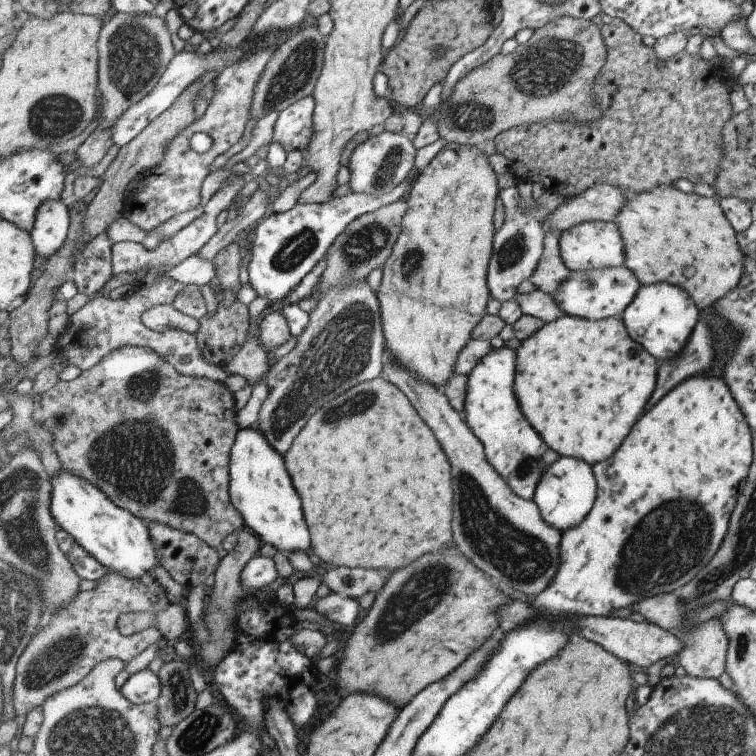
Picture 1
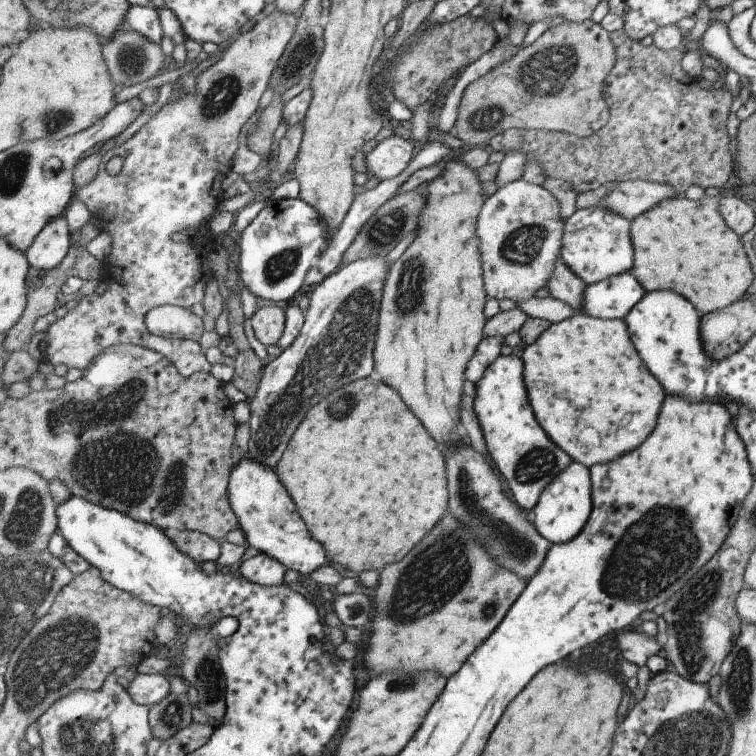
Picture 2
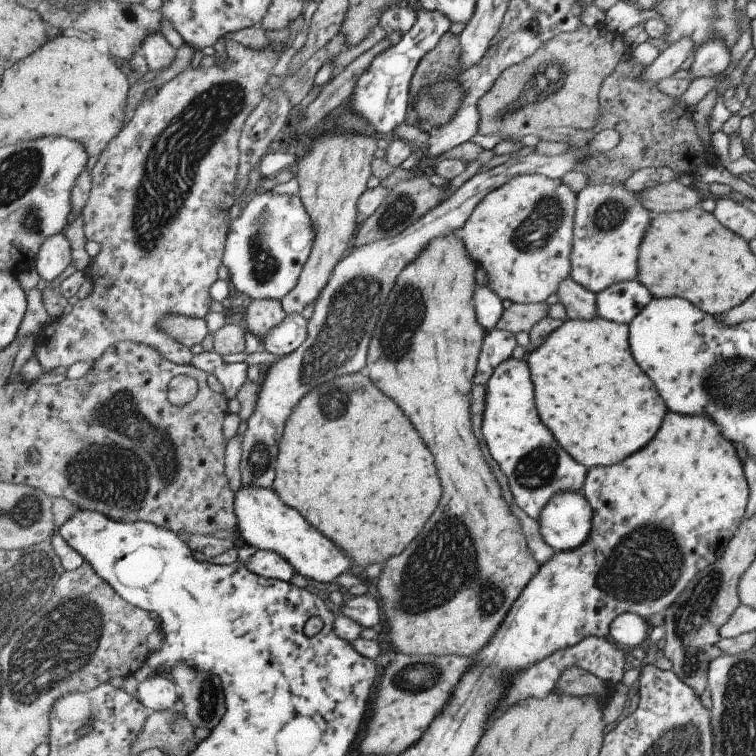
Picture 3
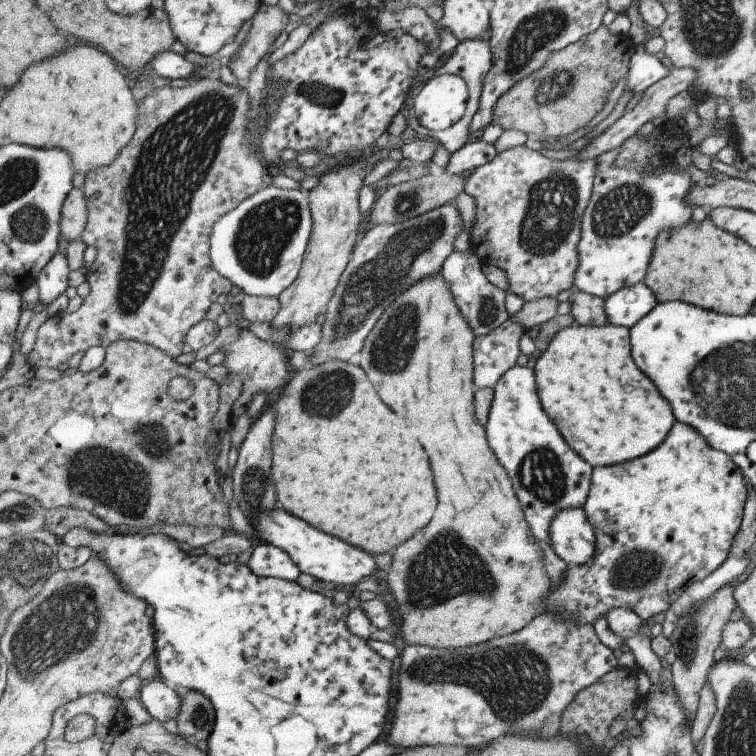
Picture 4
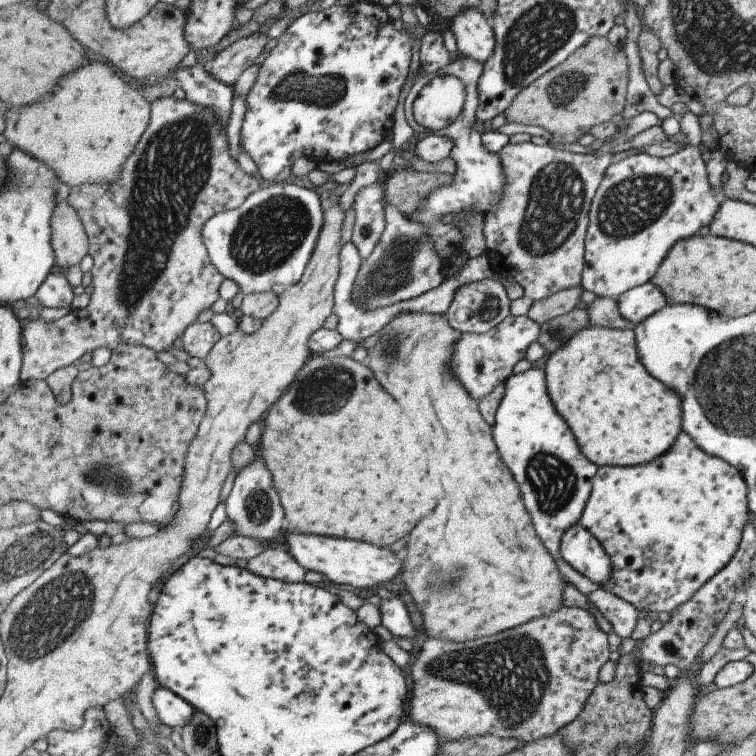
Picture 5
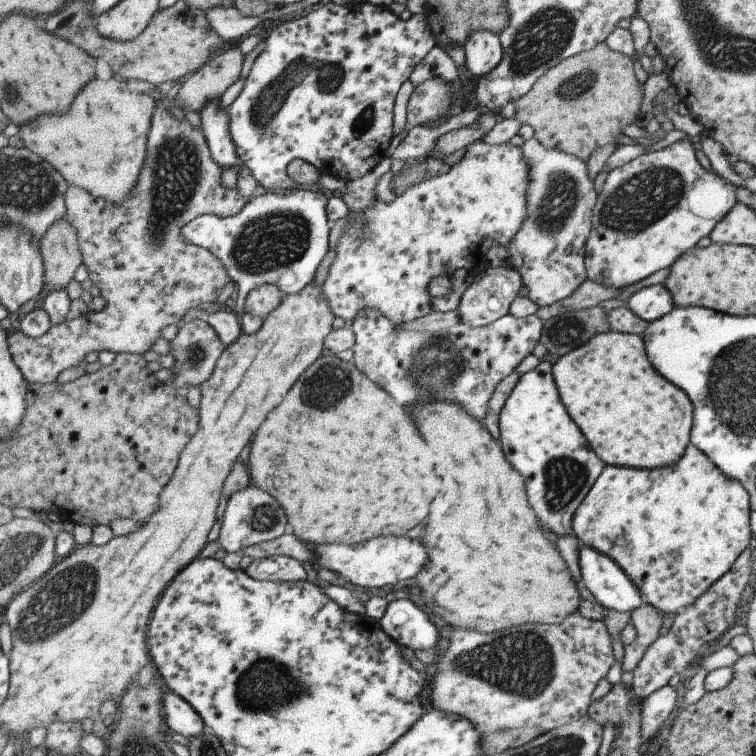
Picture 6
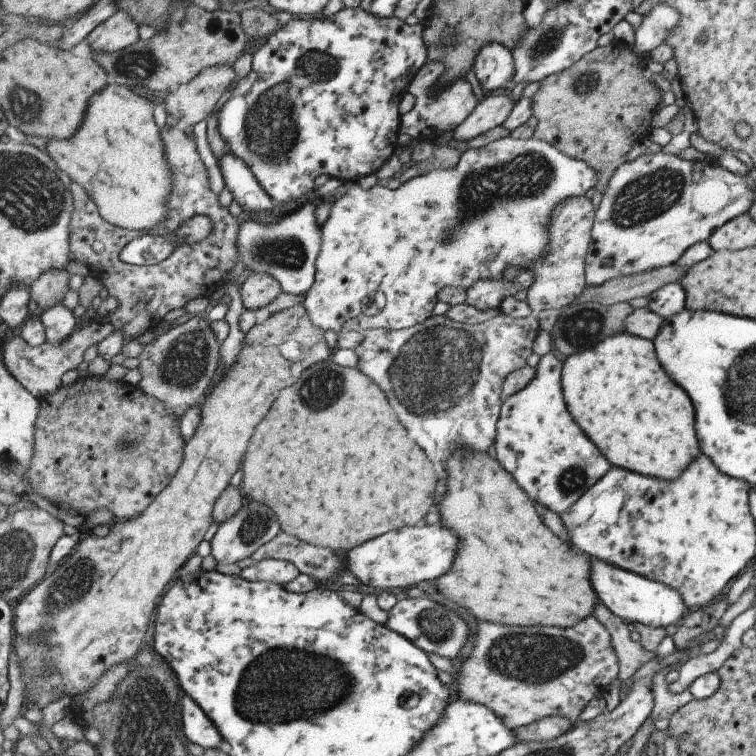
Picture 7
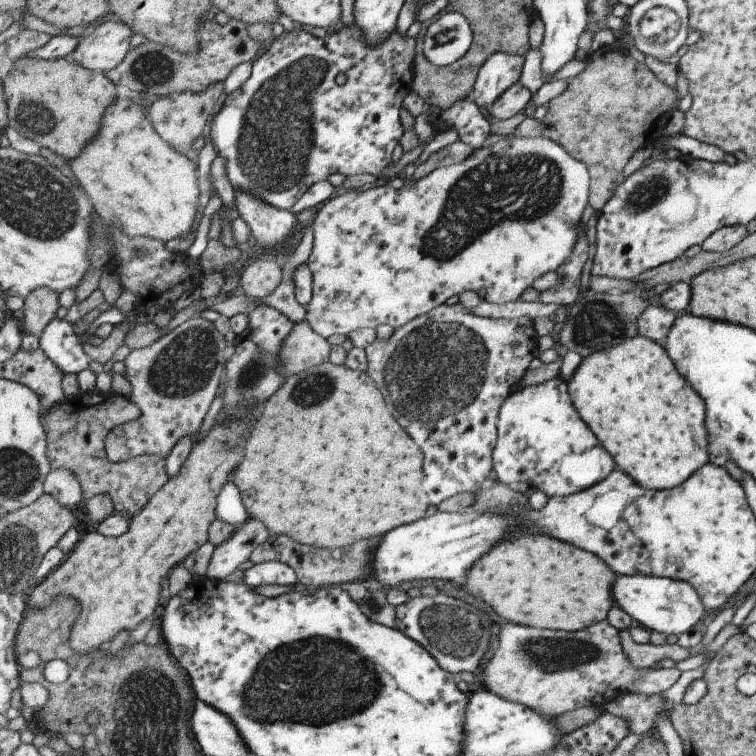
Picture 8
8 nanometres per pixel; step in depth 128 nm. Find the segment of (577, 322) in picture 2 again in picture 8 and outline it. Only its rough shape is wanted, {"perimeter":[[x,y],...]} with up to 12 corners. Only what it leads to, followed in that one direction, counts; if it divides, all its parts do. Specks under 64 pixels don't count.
{"perimeter":[[635,335],[567,382],[645,489],[707,460],[703,402]]}

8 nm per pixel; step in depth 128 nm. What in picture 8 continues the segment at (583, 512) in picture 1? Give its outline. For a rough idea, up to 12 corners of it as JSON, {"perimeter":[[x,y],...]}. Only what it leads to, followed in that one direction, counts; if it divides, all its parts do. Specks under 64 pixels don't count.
{"perimeter":[[617,575],[632,623],[681,635],[706,613],[689,582]]}

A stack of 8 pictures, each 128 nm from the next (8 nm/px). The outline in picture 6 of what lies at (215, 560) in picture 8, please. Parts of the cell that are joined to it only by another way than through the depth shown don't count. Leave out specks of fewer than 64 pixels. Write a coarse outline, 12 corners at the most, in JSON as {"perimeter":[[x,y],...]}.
{"perimeter":[[253,482],[232,494],[217,541],[225,552],[289,532],[280,500]]}

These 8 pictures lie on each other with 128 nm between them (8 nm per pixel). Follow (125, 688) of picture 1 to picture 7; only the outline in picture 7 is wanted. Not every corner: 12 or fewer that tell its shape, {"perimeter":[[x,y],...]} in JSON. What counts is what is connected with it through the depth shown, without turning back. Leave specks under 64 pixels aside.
{"perimeter":[[181,700],[187,741],[203,749],[227,749],[201,705]]}

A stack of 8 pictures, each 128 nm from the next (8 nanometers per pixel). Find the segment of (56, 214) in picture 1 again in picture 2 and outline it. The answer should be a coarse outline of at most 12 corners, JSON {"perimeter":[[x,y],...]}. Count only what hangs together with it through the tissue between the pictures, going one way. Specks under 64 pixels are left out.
{"perimeter":[[53,218],[26,252],[32,271],[61,266],[73,237]]}

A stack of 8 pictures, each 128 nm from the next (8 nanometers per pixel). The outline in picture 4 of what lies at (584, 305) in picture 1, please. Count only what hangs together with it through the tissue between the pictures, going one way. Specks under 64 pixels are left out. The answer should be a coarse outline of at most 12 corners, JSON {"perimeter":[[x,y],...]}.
{"perimeter":[[645,284],[605,301],[614,325],[631,328],[657,304]]}

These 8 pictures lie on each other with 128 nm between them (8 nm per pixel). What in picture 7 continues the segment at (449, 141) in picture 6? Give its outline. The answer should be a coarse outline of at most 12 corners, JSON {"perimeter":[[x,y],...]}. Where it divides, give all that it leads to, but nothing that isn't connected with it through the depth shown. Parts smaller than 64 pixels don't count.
{"perimeter":[[507,94],[482,100],[456,128],[455,143],[501,127],[516,100]]}

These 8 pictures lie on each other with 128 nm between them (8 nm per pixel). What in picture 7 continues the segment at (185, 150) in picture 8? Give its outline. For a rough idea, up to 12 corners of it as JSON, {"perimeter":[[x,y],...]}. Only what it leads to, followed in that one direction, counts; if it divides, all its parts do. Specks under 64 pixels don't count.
{"perimeter":[[231,65],[201,70],[164,99],[184,130],[215,112],[239,80]]}

